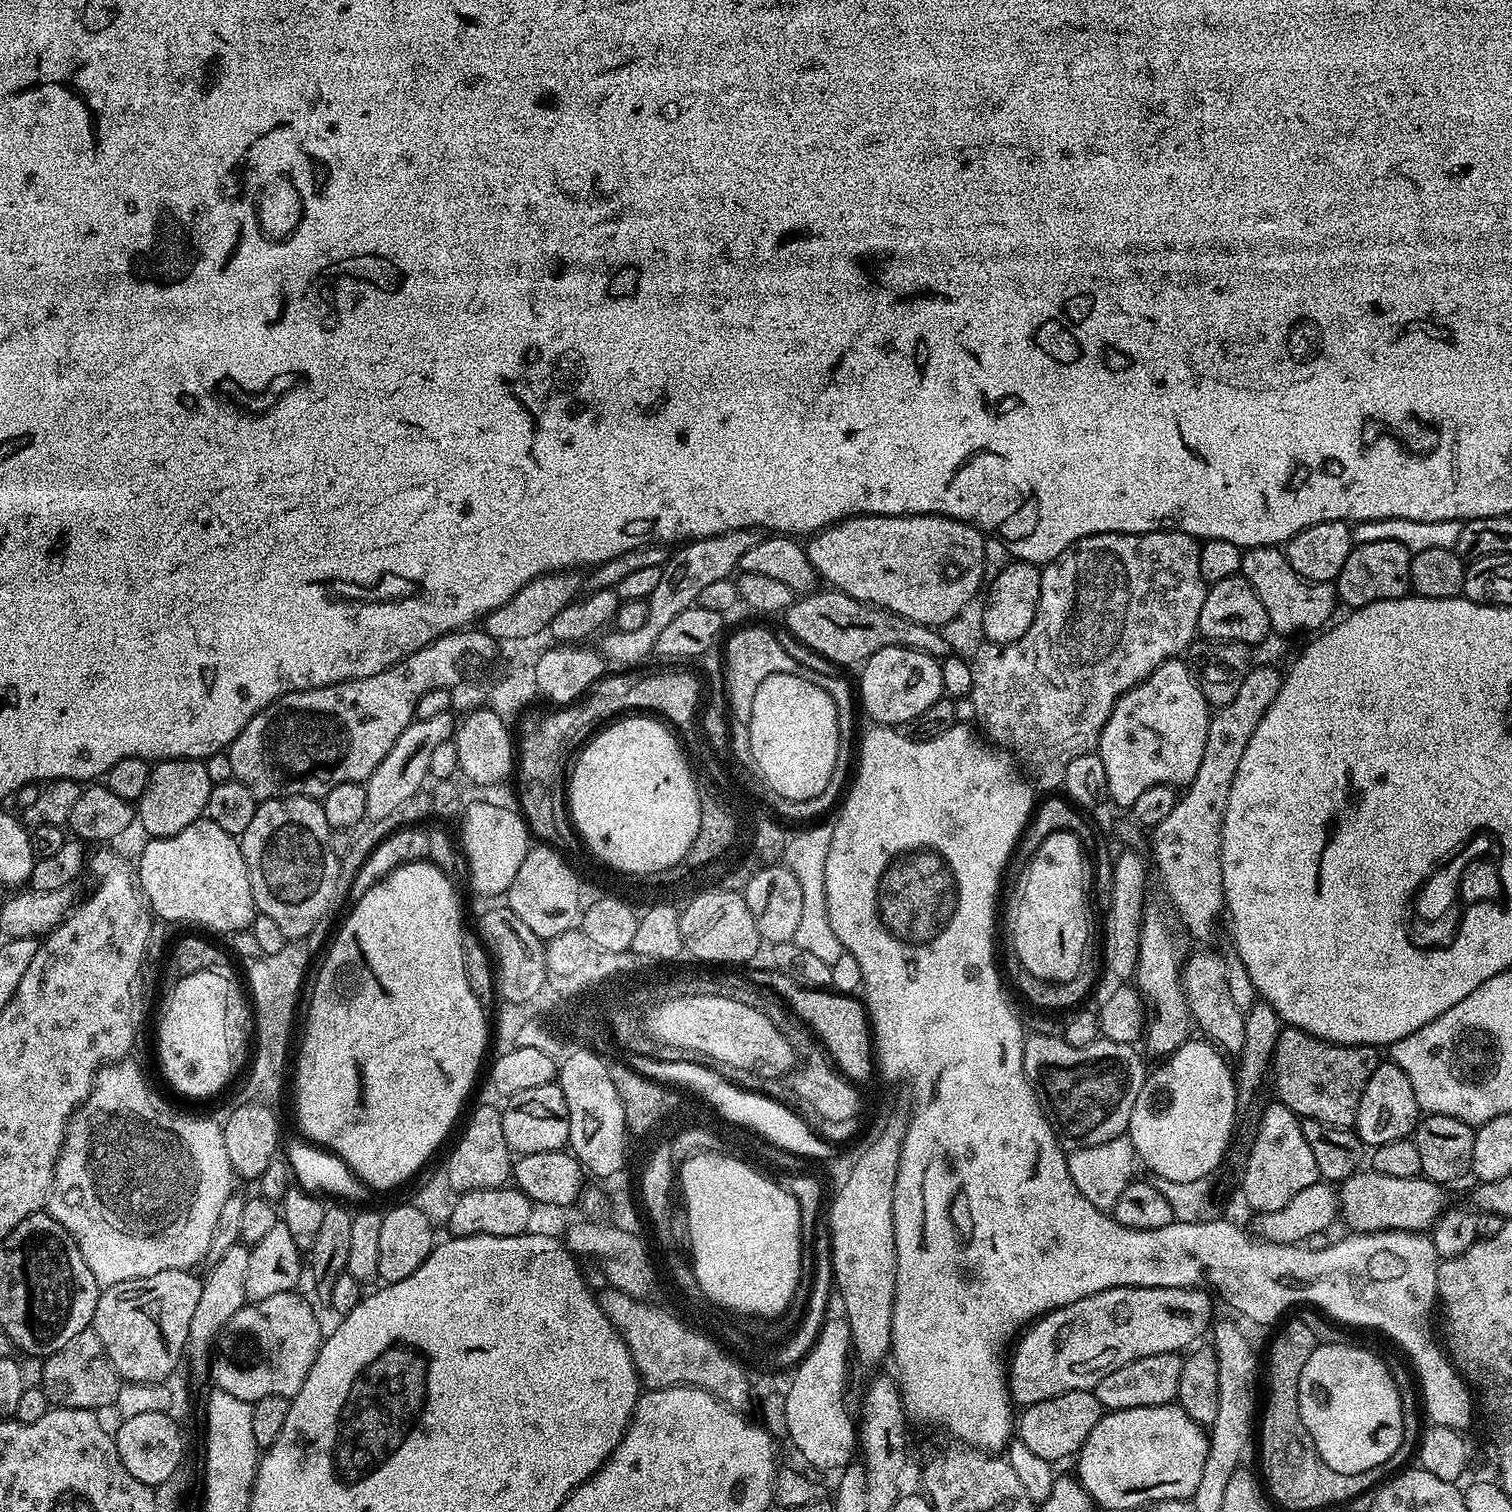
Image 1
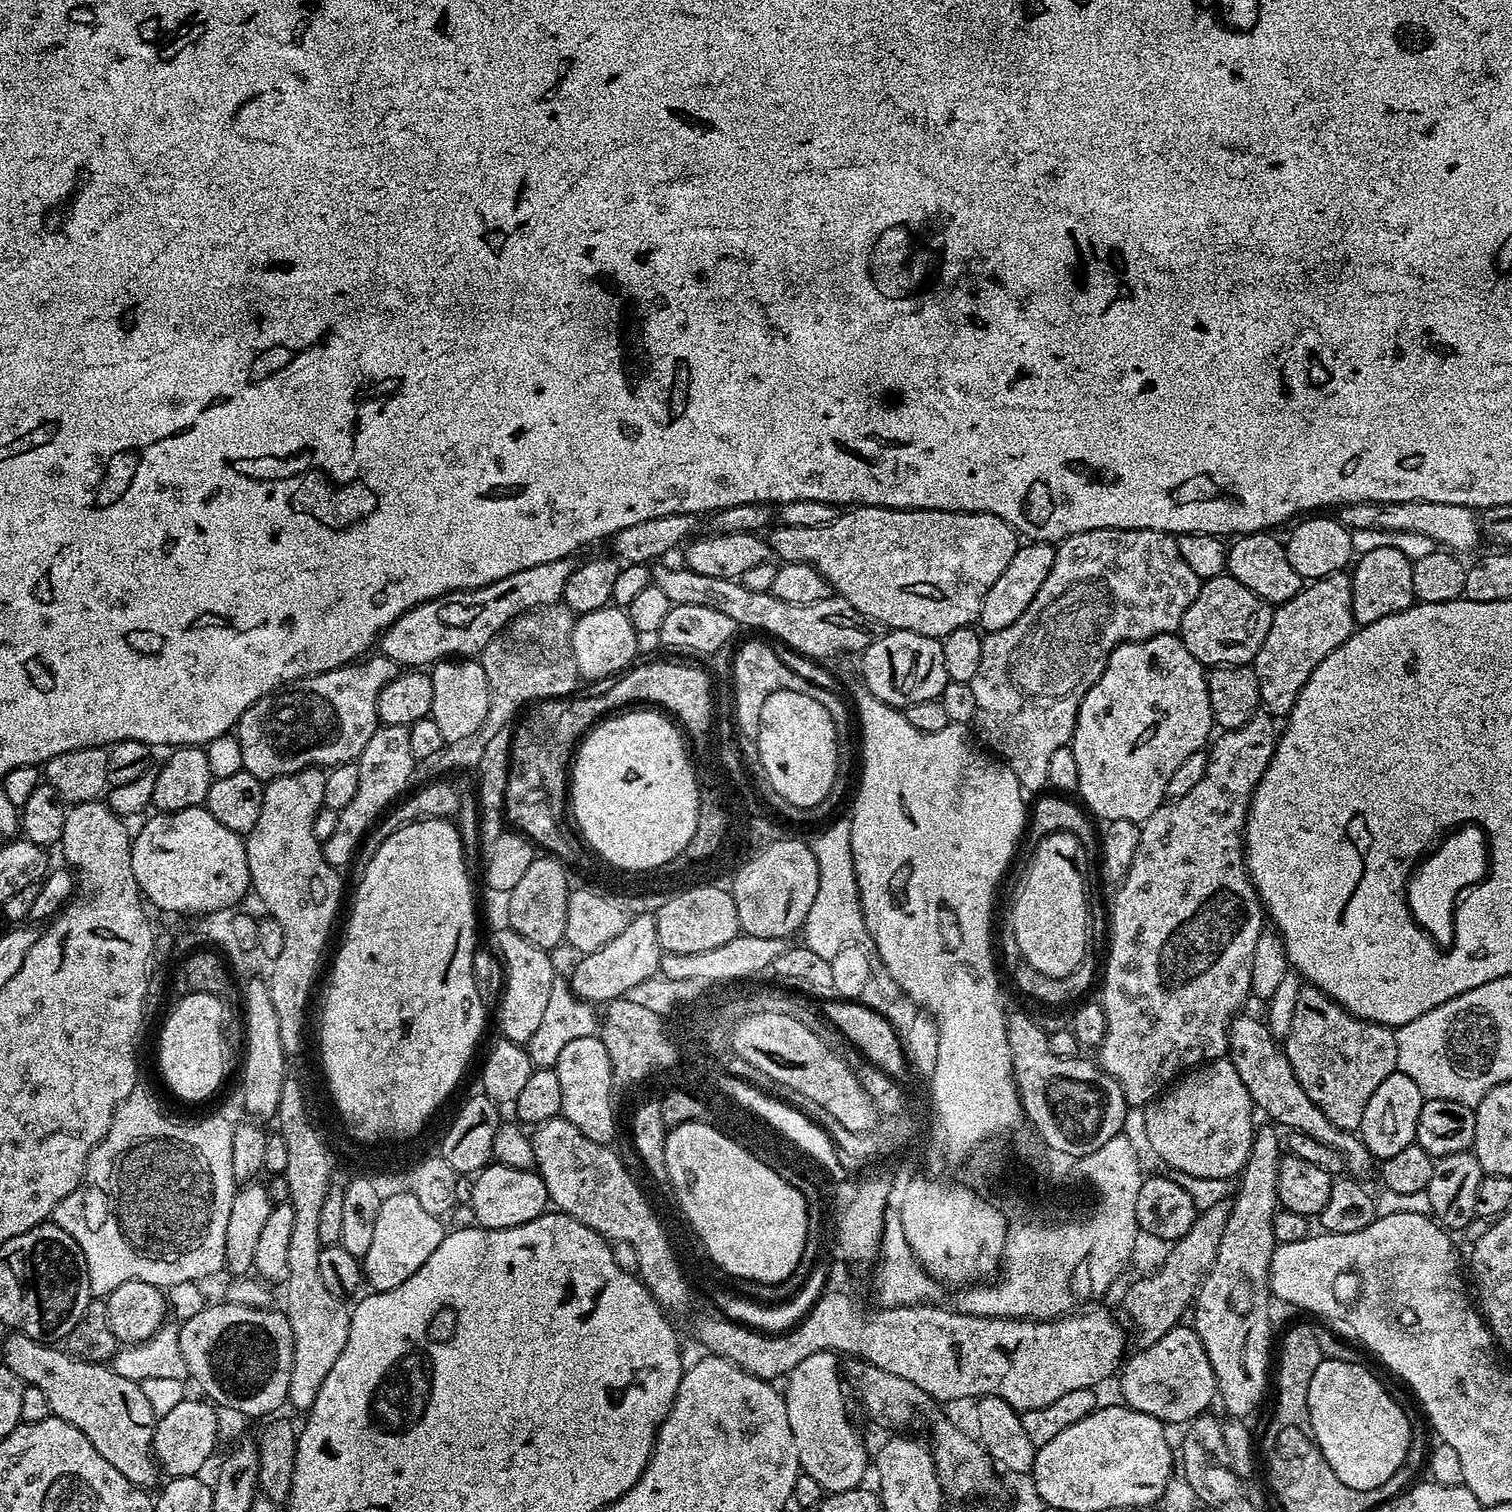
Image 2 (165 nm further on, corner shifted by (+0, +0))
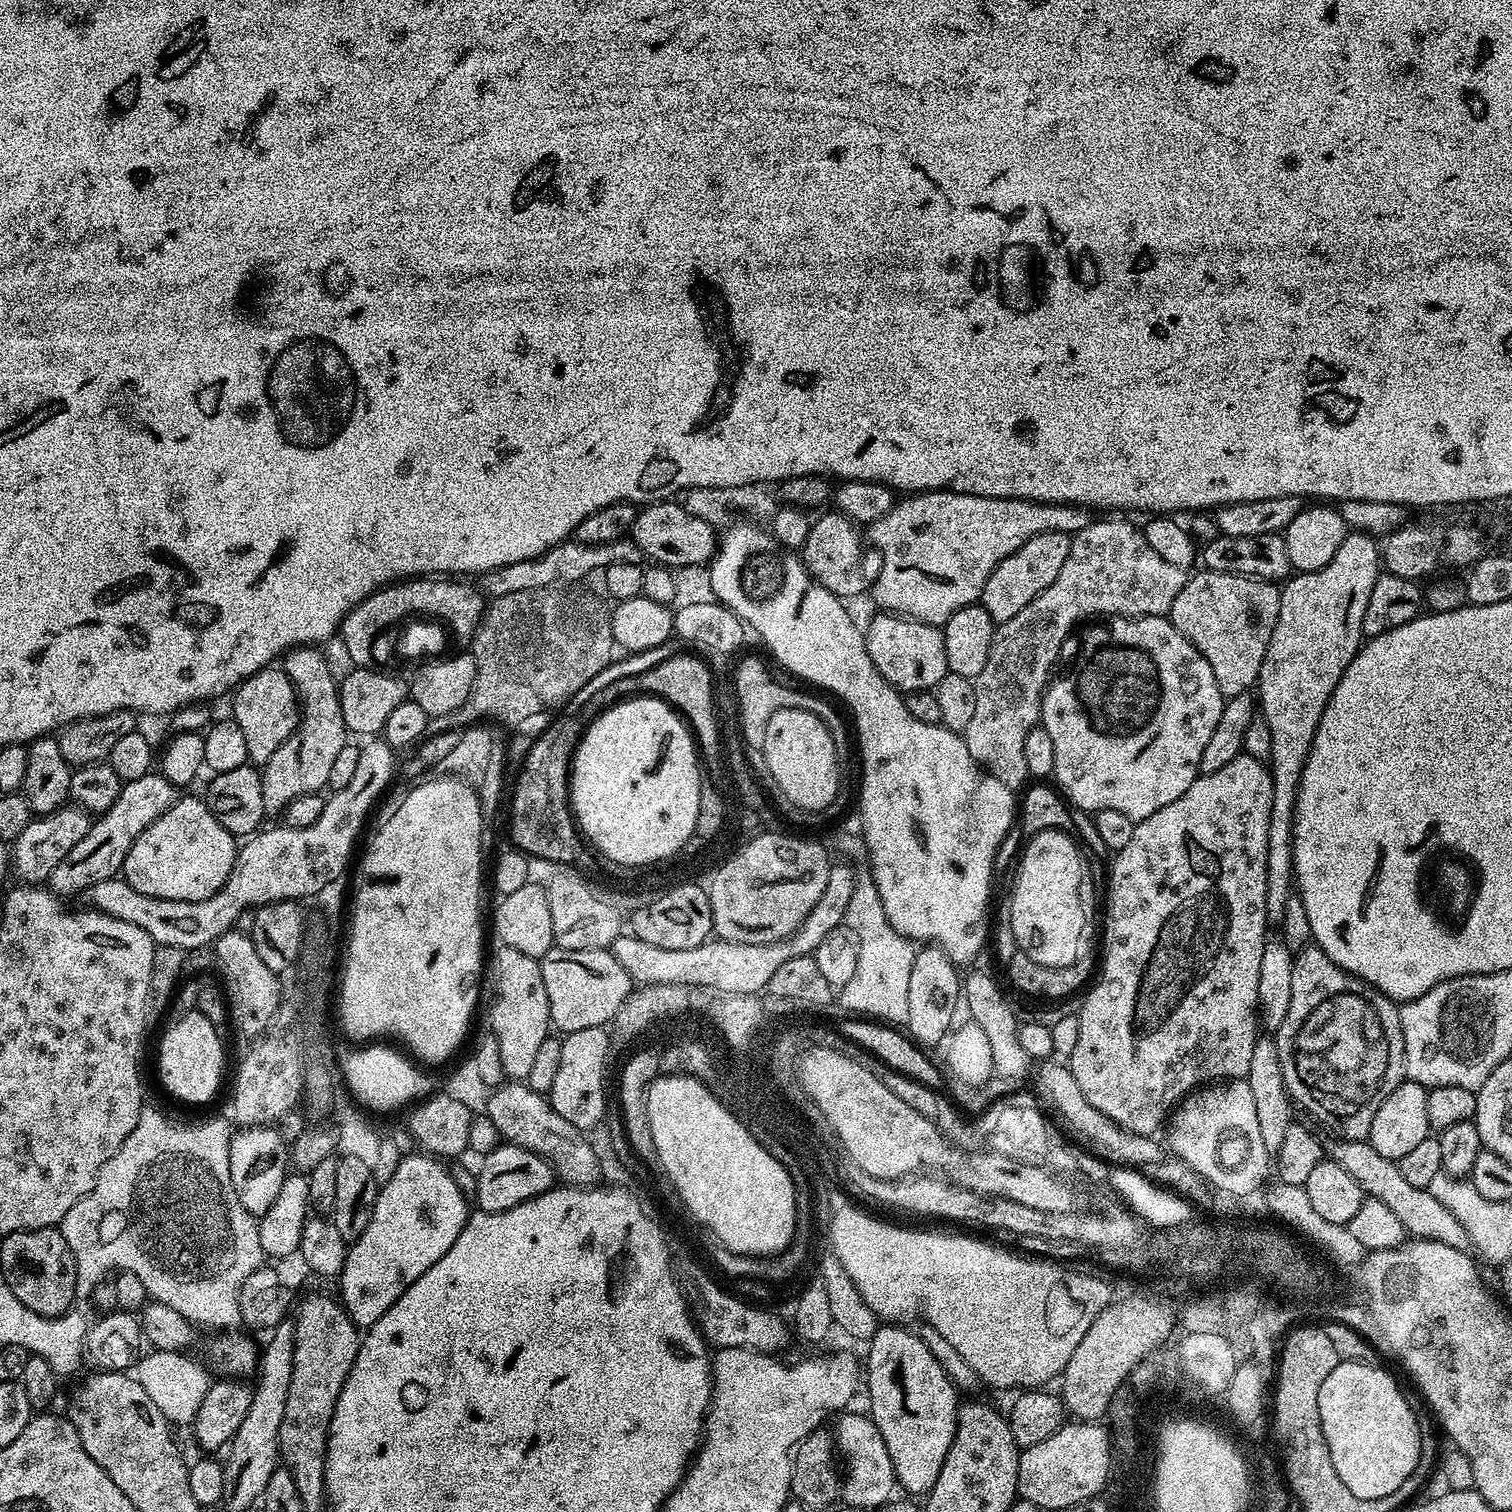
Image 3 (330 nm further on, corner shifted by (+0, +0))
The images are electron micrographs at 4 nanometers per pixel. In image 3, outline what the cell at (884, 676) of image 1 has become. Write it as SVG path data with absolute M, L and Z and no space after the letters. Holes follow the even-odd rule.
M876 614L872 621L869 622L868 628L864 632L864 641L866 650L870 654L870 662L882 674L886 683L901 693L909 692L927 692L935 689L938 682L949 672L948 663L946 662L946 646L944 645L944 633L935 624L923 624L920 620L909 620L907 616L898 616L895 614Z

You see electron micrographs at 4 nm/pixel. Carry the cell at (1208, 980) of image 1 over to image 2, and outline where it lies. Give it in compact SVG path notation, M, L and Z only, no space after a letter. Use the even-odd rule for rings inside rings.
M1238 1014L1232 1019L1232 1023L1228 1026L1226 1058L1234 1066L1234 1070L1238 1070L1238 1078L1242 1078L1242 1086L1246 1086L1253 1105L1259 1111L1261 1108L1273 1120L1269 1120L1273 1125L1288 1132L1310 1134L1310 1138L1330 1146L1339 1156L1343 1156L1345 1169L1353 1177L1360 1178L1363 1172L1368 1172L1371 1168L1373 1171L1372 1151L1364 1145L1356 1132L1347 1132L1344 1128L1334 1126L1334 1122L1330 1122L1322 1114L1322 1110L1318 1110L1318 1106L1310 1102L1306 1090L1302 1090L1290 1066L1287 1054L1278 1047L1278 1041L1271 1036L1263 1019L1245 1014Z

